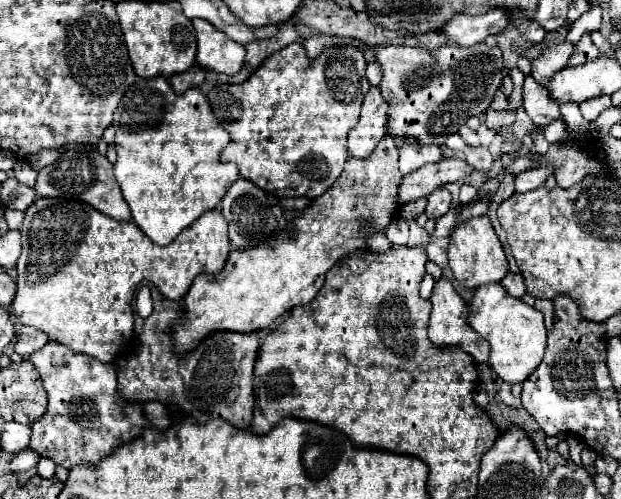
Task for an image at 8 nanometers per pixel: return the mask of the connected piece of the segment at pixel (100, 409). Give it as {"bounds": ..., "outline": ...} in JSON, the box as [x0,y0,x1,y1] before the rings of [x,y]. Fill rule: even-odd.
{"bounds":[29,340,147,470],"outline":[[[53,340],[47,342],[41,350],[33,352],[29,360],[41,374],[43,388],[49,396],[49,406],[45,414],[31,426],[31,450],[39,452],[45,458],[51,458],[57,466],[71,470],[79,464],[95,466],[115,448],[143,436],[143,428],[147,424],[143,416],[143,406],[121,400],[117,390],[117,372],[113,364],[101,364],[91,356],[75,354],[71,348]],[[115,402],[125,408],[123,420],[111,416],[111,408]]]}

